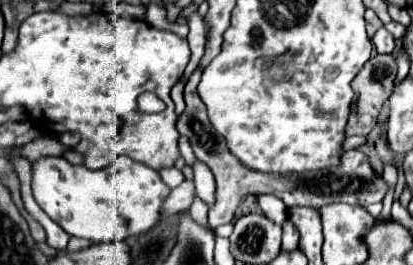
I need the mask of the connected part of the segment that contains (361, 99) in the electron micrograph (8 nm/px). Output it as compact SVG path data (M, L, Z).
M374 55L352 81L356 103L348 117L346 135L368 135L382 111L382 105L394 91L396 59L394 55Z

